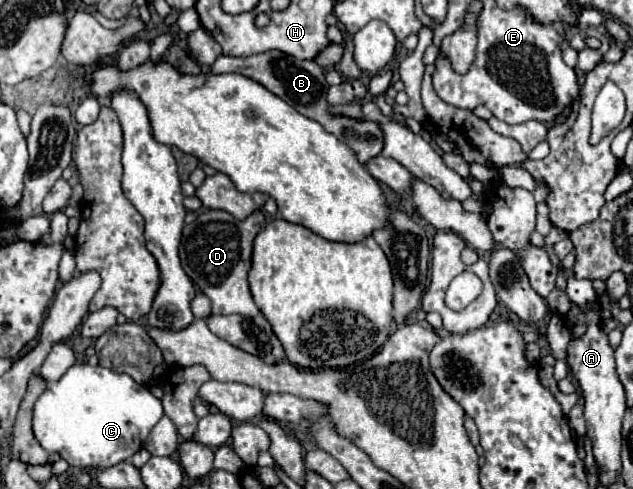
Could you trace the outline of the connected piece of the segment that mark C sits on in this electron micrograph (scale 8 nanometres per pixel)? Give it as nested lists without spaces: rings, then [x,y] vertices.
[[[76,363],[38,397],[32,429],[36,441],[46,451],[58,453],[70,467],[112,467],[142,449],[146,435],[162,415],[160,399],[128,373]]]

